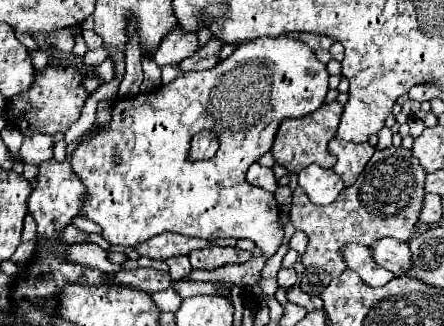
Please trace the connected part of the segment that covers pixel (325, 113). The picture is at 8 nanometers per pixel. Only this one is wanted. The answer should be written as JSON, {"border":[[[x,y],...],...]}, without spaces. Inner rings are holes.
{"border":[[[332,101],[332,103],[324,103],[320,109],[316,109],[308,117],[282,121],[282,125],[280,125],[278,133],[276,133],[272,151],[270,151],[274,161],[278,165],[286,167],[288,173],[300,173],[310,163],[316,163],[320,167],[334,167],[336,157],[328,153],[326,145],[336,135],[336,129],[338,129],[338,123],[340,123],[340,115],[342,115],[342,105],[338,101]]]}

